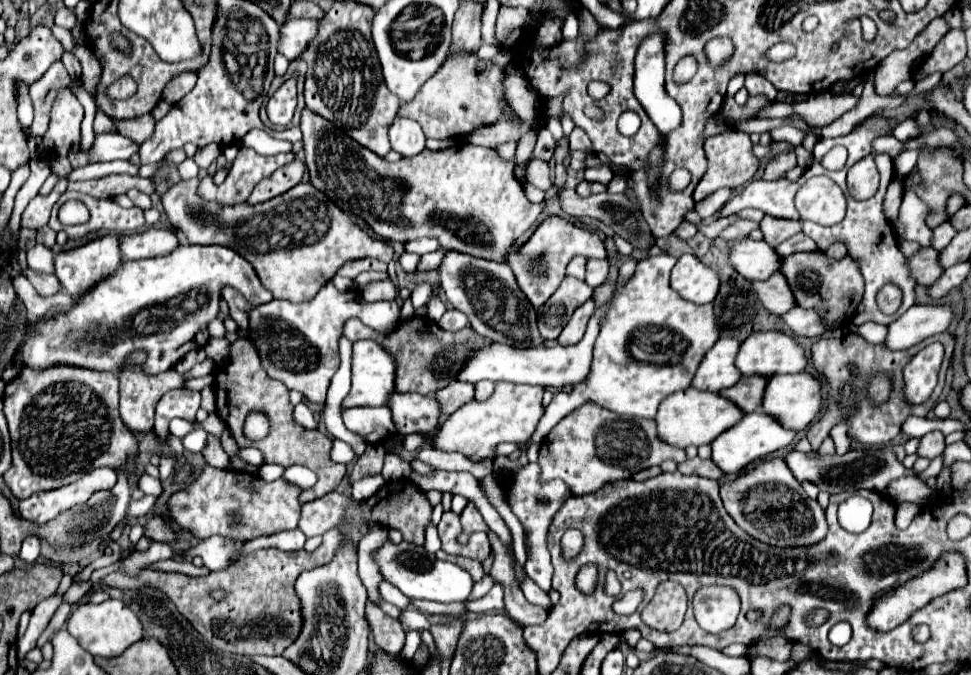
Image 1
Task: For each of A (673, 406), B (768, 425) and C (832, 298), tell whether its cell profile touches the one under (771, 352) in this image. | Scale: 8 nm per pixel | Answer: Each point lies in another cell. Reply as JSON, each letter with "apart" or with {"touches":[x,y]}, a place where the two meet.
{"A":"apart","B":"apart","C":"apart"}

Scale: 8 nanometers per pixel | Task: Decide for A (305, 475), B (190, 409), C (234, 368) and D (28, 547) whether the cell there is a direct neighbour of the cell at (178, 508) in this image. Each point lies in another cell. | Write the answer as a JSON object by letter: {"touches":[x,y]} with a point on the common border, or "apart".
{"A":{"touches":[293,482]},"B":"apart","C":{"touches":[298,497]},"D":"apart"}

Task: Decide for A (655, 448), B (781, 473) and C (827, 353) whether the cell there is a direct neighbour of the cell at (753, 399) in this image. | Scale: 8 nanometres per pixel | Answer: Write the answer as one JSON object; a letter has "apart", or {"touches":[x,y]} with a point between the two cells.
{"A":"apart","B":"apart","C":"apart"}

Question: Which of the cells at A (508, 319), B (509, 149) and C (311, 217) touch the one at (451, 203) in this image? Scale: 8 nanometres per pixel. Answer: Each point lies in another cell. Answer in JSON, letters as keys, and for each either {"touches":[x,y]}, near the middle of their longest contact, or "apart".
{"A":{"touches":[462,252]},"B":{"touches":[502,158]},"C":{"touches":[326,195]}}

